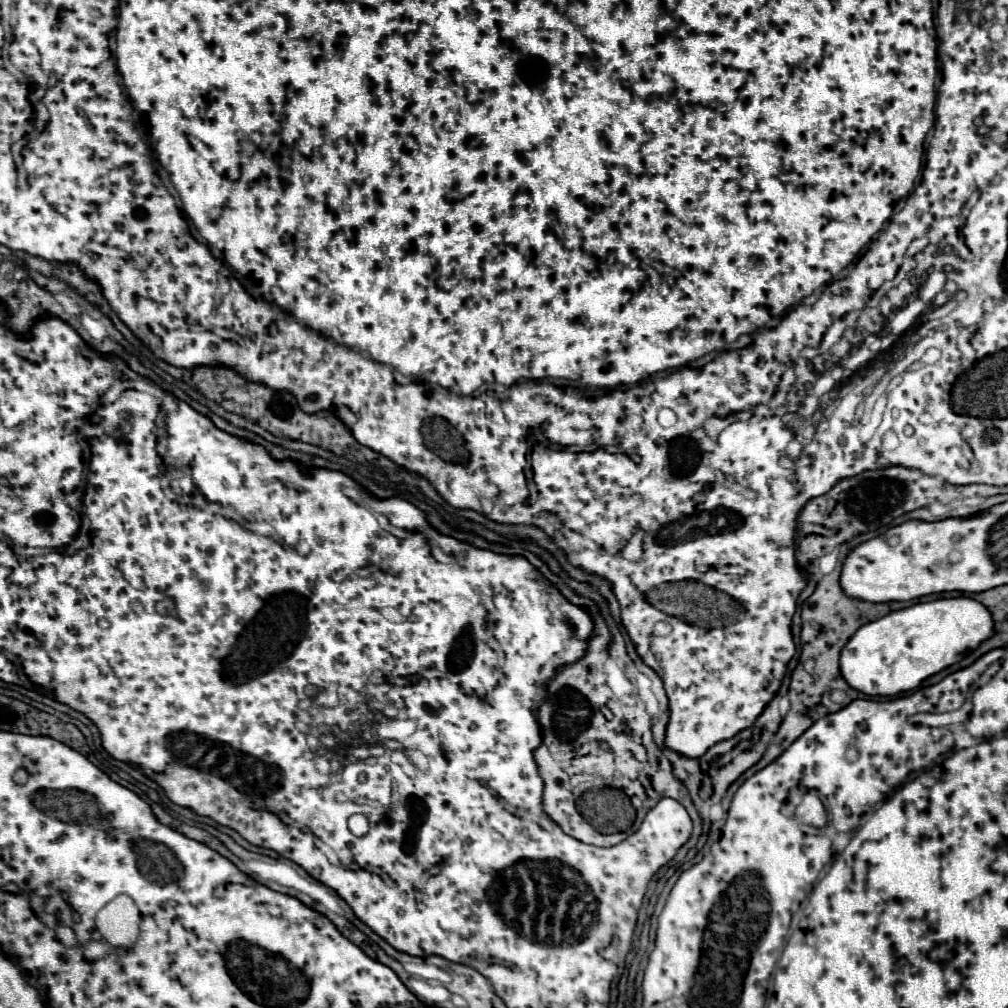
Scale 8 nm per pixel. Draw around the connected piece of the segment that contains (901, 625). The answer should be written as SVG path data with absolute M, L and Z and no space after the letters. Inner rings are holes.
M967 596L941 598L933 602L913 604L909 608L895 610L875 622L861 626L841 650L841 674L847 684L867 696L895 696L899 692L915 690L925 678L959 662L967 652L975 650L981 642L993 636L993 616L977 600Z

